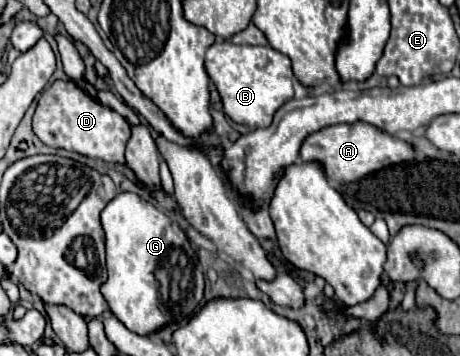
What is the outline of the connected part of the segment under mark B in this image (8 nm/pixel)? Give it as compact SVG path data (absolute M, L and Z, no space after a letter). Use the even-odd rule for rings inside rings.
M217 40L205 54L205 70L221 96L223 112L233 122L249 128L269 126L281 104L293 98L291 60L271 46L249 46Z

